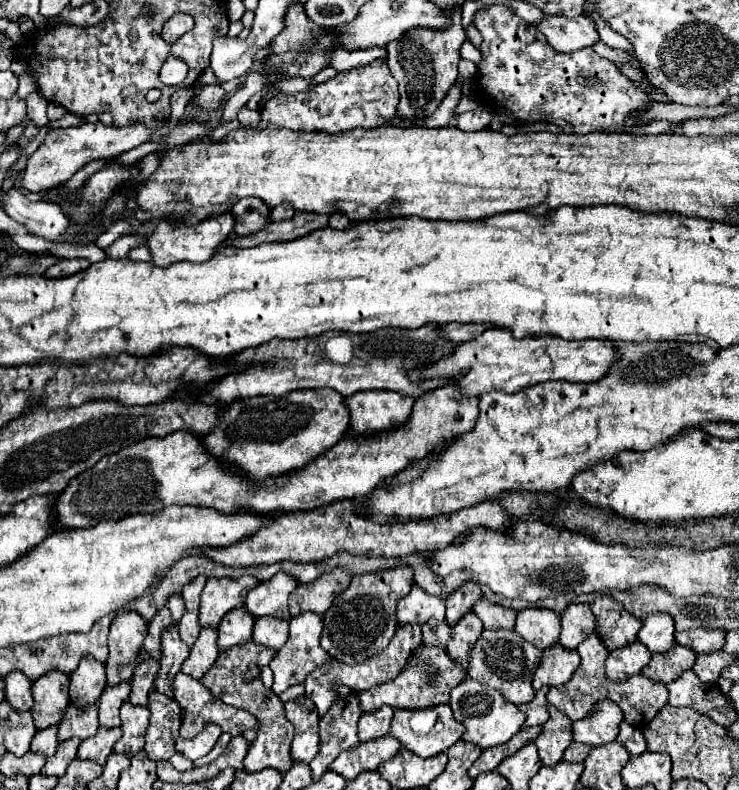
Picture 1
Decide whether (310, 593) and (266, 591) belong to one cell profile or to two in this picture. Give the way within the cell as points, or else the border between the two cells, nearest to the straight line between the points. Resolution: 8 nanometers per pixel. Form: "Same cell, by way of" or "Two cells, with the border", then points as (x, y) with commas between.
Two cells, with the border (292, 617), (288, 609), (288, 597), (289, 594), (291, 594), (291, 592), (298, 586), (298, 583)

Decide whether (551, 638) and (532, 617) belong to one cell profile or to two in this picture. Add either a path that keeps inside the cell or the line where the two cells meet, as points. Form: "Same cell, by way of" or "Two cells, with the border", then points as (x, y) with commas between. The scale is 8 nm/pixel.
Same cell, by way of (550, 633)

